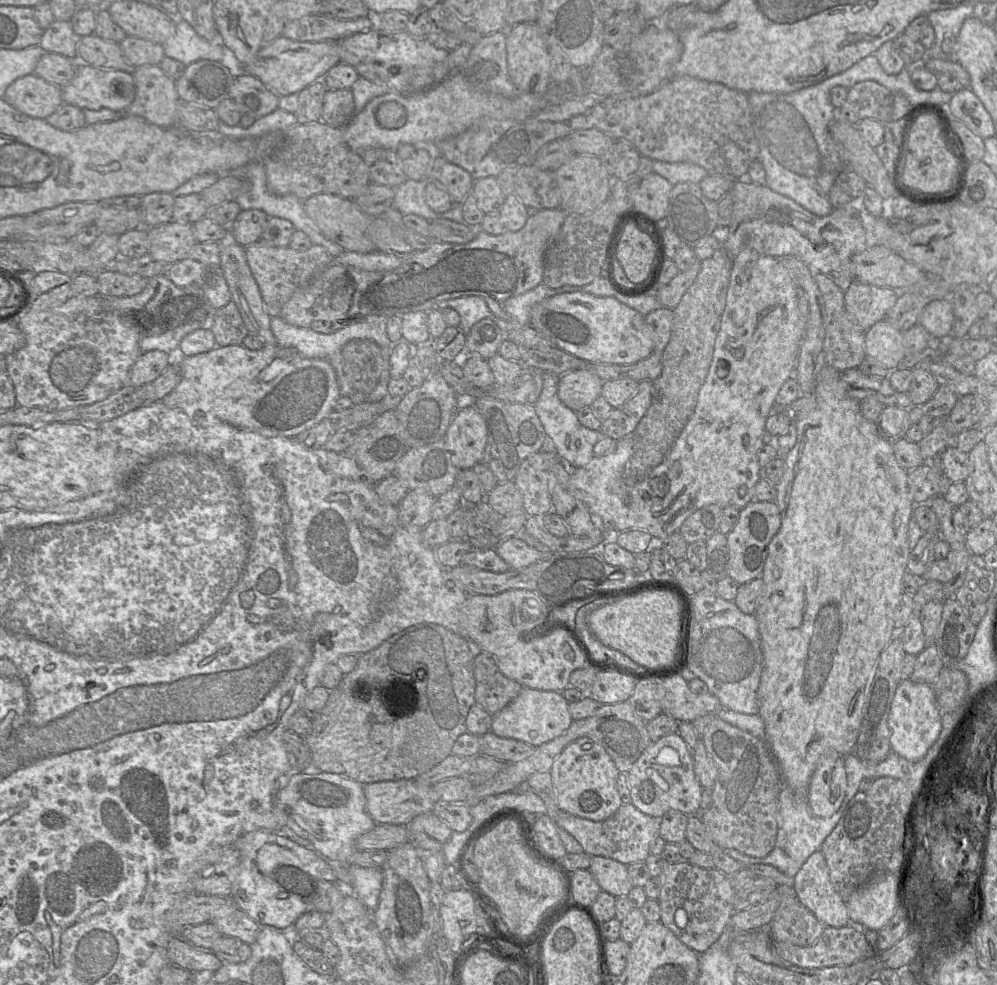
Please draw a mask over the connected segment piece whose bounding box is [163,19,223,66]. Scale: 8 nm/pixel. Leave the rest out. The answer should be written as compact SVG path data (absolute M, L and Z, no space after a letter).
M182 19L176 20L175 33L164 44L165 57L180 61L185 66L198 60L222 61L222 44L207 41Z

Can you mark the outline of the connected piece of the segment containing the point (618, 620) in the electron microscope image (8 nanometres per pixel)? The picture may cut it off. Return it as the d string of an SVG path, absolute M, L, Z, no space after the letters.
M644 591L596 609L590 615L589 627L602 643L622 652L635 663L645 668L666 666L673 662L675 655L680 608L680 600L670 591Z

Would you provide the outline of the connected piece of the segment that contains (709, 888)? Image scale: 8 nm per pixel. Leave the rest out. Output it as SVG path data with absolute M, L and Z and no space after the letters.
M665 861L657 877L661 885L657 899L661 909L660 921L685 945L702 954L719 939L734 913L733 899L736 891L730 878L716 868L701 868L689 861Z

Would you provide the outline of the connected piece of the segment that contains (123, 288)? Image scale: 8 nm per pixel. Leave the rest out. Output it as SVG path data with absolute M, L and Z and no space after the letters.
M105 269L96 274L101 296L134 296L141 293L148 283L148 278L139 275L126 275Z

